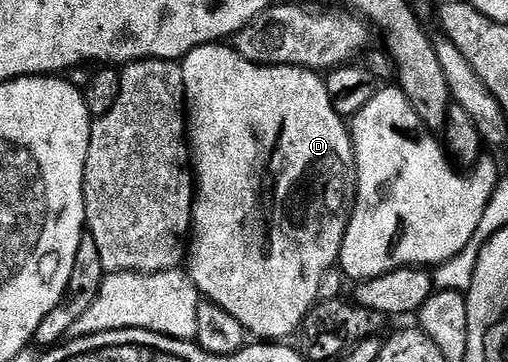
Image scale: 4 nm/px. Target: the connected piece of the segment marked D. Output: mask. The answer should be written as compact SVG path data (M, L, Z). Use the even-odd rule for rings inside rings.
M207 43L184 56L179 64L186 100L186 139L190 144L190 159L194 164L194 202L192 230L186 248L186 274L207 302L215 303L237 318L249 336L260 341L284 341L287 335L301 330L310 312L321 298L320 286L324 274L337 266L344 231L348 227L350 201L356 198L356 164L352 154L352 136L334 106L333 96L319 74L306 67L271 67L246 61L235 46Z

